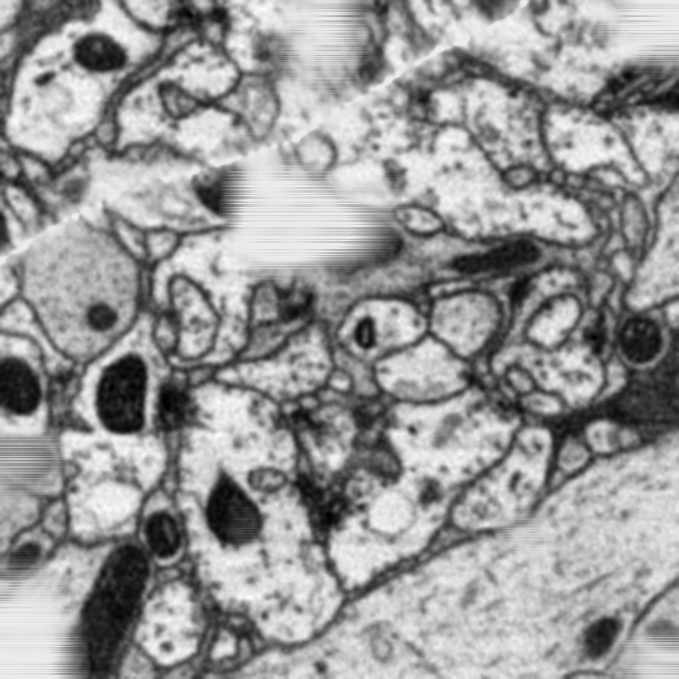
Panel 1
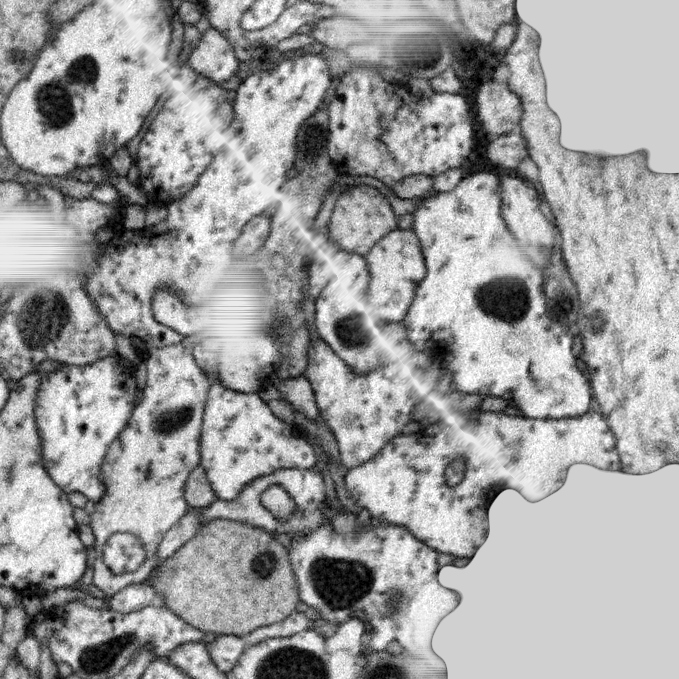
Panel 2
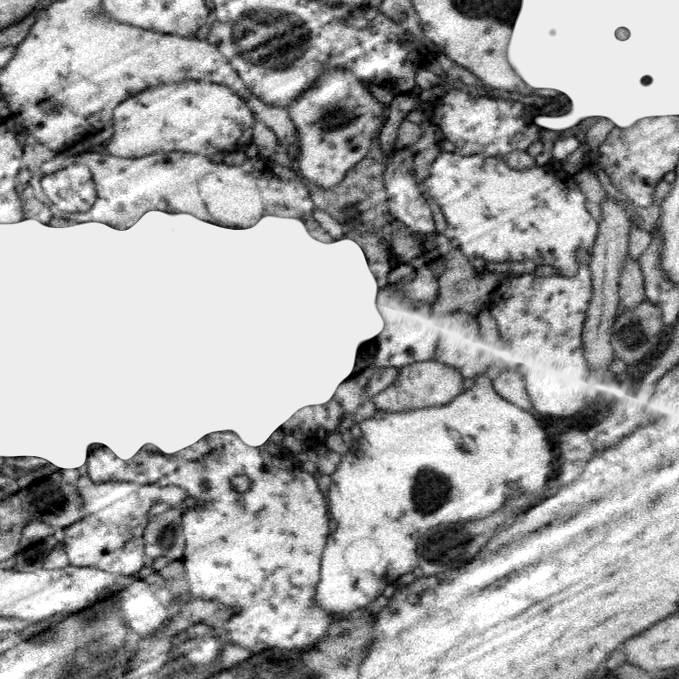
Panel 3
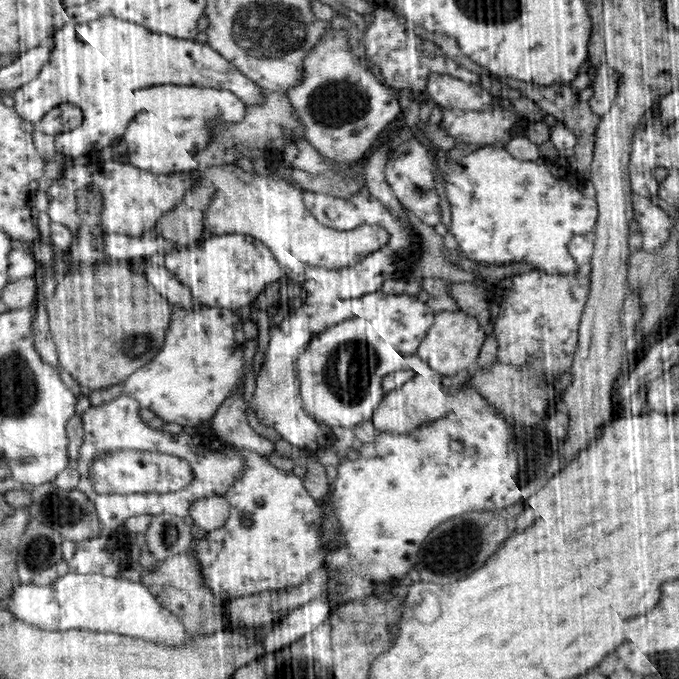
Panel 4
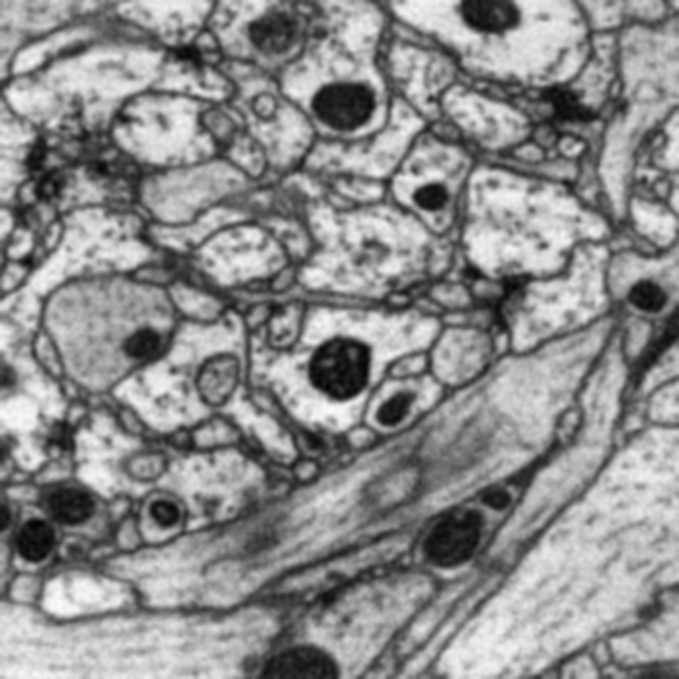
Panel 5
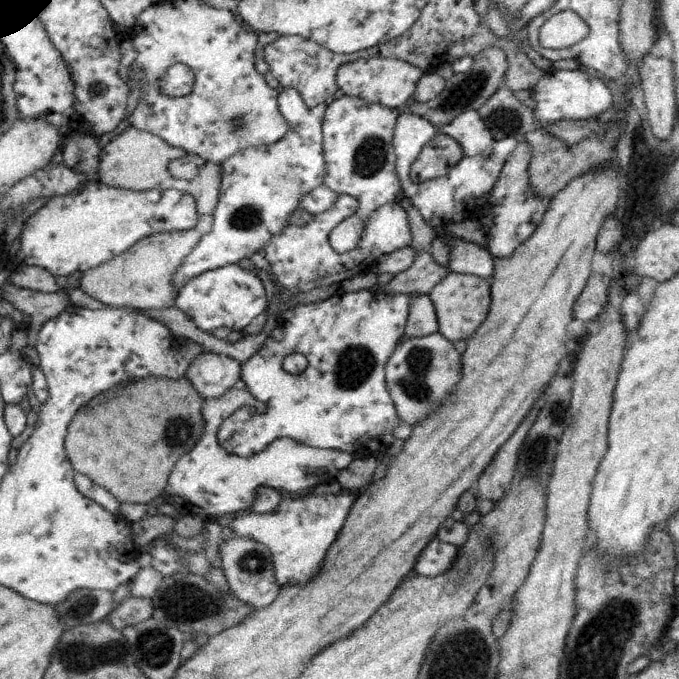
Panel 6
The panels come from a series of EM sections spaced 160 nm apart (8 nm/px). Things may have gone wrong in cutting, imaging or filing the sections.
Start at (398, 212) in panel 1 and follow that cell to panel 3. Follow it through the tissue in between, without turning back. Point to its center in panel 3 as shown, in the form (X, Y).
(406, 203)

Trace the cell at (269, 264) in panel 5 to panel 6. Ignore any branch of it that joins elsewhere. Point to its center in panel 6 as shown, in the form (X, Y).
(229, 296)

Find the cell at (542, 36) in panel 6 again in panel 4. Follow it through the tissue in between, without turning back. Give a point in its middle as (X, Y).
(678, 105)

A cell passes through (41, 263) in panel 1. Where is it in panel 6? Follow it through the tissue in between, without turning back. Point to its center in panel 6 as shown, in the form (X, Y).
(147, 449)

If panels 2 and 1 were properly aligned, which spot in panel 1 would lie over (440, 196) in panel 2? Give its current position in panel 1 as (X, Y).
(509, 396)

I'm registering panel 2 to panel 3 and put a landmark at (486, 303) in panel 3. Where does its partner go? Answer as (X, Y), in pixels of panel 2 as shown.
(346, 178)

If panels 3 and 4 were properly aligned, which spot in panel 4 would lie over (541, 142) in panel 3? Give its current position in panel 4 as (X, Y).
(541, 136)

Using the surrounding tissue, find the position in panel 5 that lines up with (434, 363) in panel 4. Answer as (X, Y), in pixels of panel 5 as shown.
(441, 371)

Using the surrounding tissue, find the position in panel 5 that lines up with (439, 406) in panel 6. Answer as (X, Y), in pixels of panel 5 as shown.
(399, 443)

